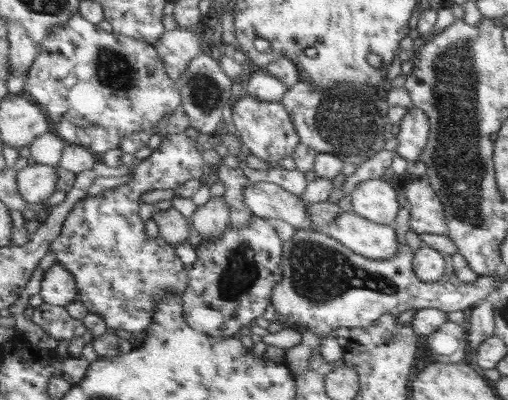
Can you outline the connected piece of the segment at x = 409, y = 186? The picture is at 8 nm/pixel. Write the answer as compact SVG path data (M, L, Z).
M425 176L406 178L403 183L403 200L410 208L408 224L419 234L447 235L445 206L440 202Z

